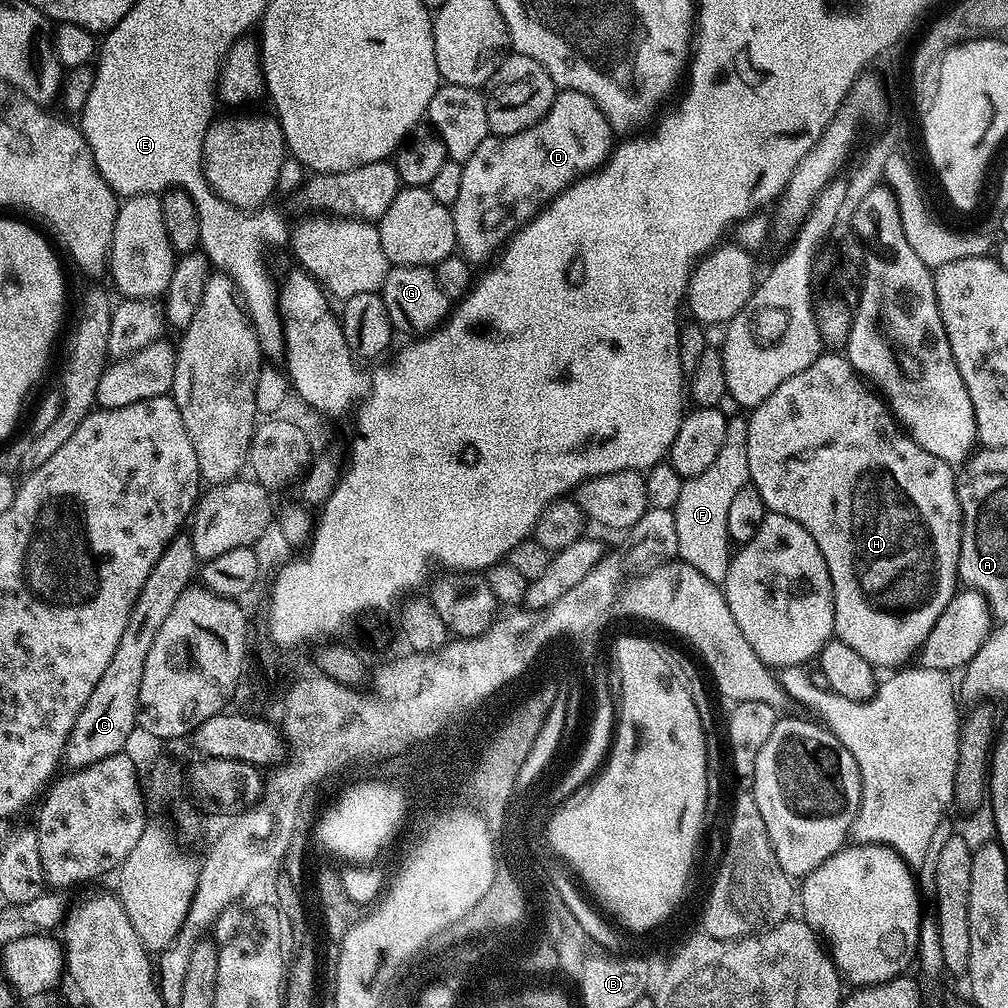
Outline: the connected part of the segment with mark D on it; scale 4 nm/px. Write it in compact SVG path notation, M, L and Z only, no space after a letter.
M560 90L550 110L534 126L509 136L489 134L472 157L463 161L458 202L450 205L459 251L472 262L484 260L487 256L495 257L505 241L515 236L537 212L551 204L580 177L596 171L607 161L614 147L612 132L614 125L604 117L602 110L589 96L581 92Z

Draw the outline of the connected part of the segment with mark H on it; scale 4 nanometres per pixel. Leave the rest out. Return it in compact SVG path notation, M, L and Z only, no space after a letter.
M821 354L814 363L806 366L802 374L794 374L794 378L786 378L766 402L751 409L748 421L748 437L746 438L746 454L750 457L751 487L762 494L765 509L778 514L786 514L786 518L794 518L810 538L822 550L822 558L826 558L826 570L830 570L830 582L834 594L834 622L836 623L835 639L846 642L846 646L858 650L866 662L870 662L877 669L896 670L907 665L908 660L917 655L924 639L930 634L934 622L946 610L950 598L958 591L958 558L960 557L960 503L956 494L957 473L953 465L934 458L926 450L915 444L912 437L898 430L887 403L865 381L860 373L852 369L847 355L828 356Z

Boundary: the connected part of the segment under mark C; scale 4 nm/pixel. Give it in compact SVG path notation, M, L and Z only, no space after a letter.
M177 534L166 546L162 558L150 570L150 578L146 578L146 586L142 586L142 594L134 602L130 610L130 618L126 622L126 630L122 630L122 639L114 650L114 658L106 668L106 674L98 680L94 694L86 700L64 748L64 760L69 769L85 768L94 762L102 762L102 758L110 758L114 754L125 751L129 746L128 739L132 731L137 731L136 715L138 714L138 690L142 690L142 670L146 670L146 658L150 655L150 646L154 646L154 637L162 630L162 622L174 610L174 602L182 598L182 594L193 583L198 572L198 561L194 554L192 537L188 534Z

